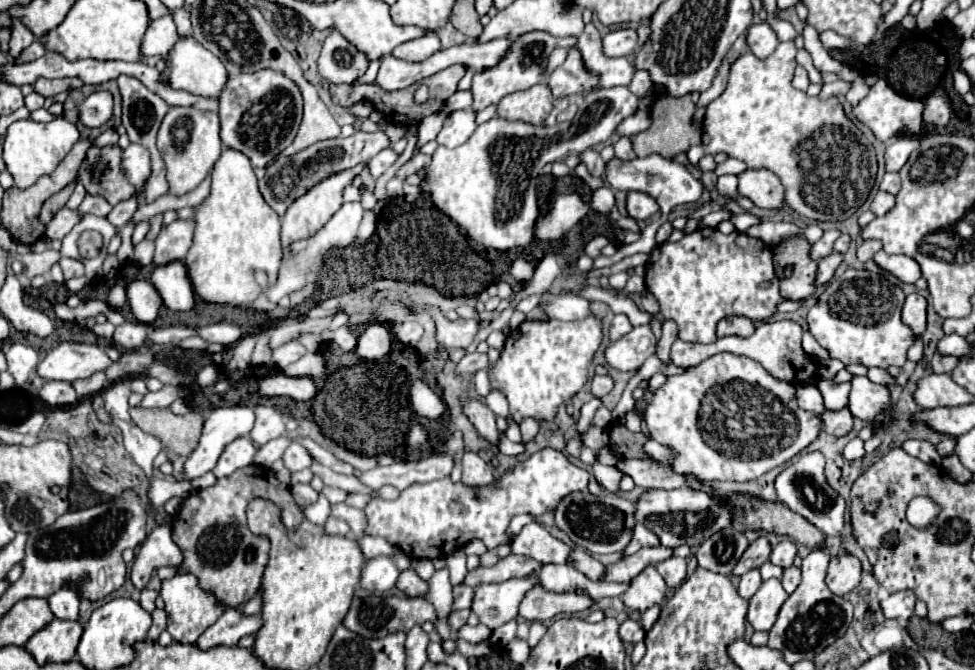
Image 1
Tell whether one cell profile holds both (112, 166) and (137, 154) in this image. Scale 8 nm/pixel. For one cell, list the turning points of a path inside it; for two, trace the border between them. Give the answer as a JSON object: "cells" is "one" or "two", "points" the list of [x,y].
{"cells":"two","points":[[124,149],[124,154],[122,157],[123,170],[126,172],[127,180],[130,180],[131,184],[135,185],[135,188],[137,188],[138,193]]}

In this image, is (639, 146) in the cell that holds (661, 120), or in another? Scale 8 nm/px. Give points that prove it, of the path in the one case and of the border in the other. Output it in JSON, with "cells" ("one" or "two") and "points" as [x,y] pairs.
{"cells":"one","points":[[654,137]]}

